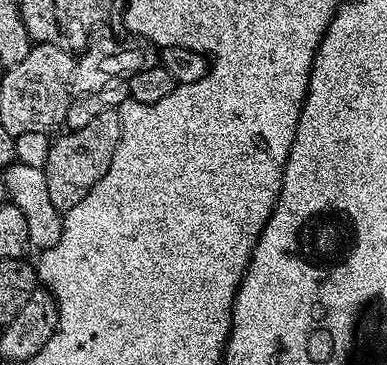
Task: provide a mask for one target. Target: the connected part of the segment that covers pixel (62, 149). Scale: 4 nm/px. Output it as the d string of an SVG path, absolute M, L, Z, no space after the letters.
M107 111L98 114L92 122L81 129L65 131L65 136L56 136L50 146L50 158L46 158L43 168L46 174L46 187L54 206L60 213L69 212L106 174L114 158L114 150L120 141L122 121L119 111Z

